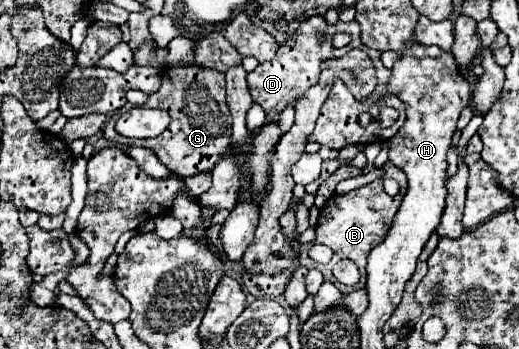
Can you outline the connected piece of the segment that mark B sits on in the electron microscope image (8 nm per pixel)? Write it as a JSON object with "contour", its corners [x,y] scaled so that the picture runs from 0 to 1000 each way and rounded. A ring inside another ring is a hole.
{"contour":[[[750,461],[738,473],[738,484],[742,484],[742,507],[757,507],[757,513],[765,516],[771,533],[769,553],[765,553],[761,564],[750,564],[750,559],[738,547],[738,513],[730,513],[730,519],[719,519],[719,524],[711,524],[711,530],[703,530],[703,536],[692,536],[692,542],[684,542],[684,547],[672,547],[672,553],[665,553],[665,559],[642,559],[638,570],[630,570],[626,593],[622,593],[618,610],[615,610],[615,633],[611,633],[611,650],[607,650],[607,696],[618,696],[618,702],[638,708],[642,742],[638,742],[630,759],[607,754],[607,748],[599,748],[595,731],[592,731],[592,702],[580,702],[580,708],[576,708],[576,759],[580,759],[580,765],[588,765],[588,771],[615,771],[615,777],[622,782],[626,805],[638,805],[642,817],[649,817],[649,811],[645,811],[649,799],[645,799],[642,782],[638,782],[642,759],[645,759],[649,748],[657,748],[657,742],[676,742],[676,748],[692,765],[692,777],[696,777],[696,805],[692,805],[684,822],[688,822],[688,828],[699,828],[699,822],[703,822],[703,799],[707,799],[707,788],[703,788],[707,731],[711,731],[711,719],[715,719],[723,702],[730,702],[730,696],[742,685],[746,662],[750,662],[753,645],[757,645],[761,610],[765,610],[765,599],[769,599],[769,587],[773,587],[773,570],[776,570],[786,536],[780,496],[773,496],[773,490],[769,490],[765,479],[757,479]]]}

